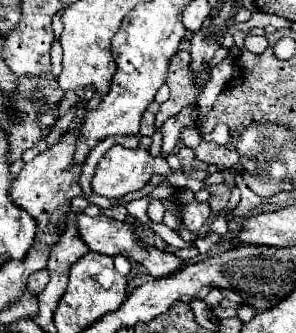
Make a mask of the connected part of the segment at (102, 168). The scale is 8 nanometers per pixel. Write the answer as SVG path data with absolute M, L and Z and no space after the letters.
M114 145L112 149L106 151L102 161L98 163L94 179L92 179L92 189L94 189L96 195L104 195L104 197L116 199L116 197L122 197L122 195L126 195L130 191L142 189L154 173L160 173L161 176L166 177L172 173L172 170L168 167L166 161L160 161L158 157L152 157L150 151L144 149L144 147L126 149L122 145Z

